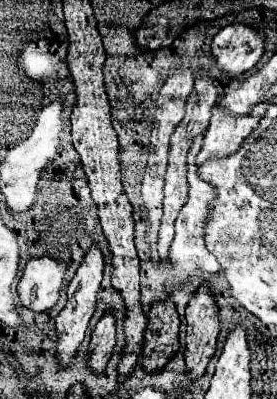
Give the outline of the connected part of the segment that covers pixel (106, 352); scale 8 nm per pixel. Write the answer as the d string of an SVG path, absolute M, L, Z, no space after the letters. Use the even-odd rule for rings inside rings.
M107 311L107 313L103 313L103 317L99 319L99 323L93 329L91 343L89 343L89 353L91 353L89 365L97 373L101 373L107 367L111 353L115 349L115 323L117 323L115 313Z

